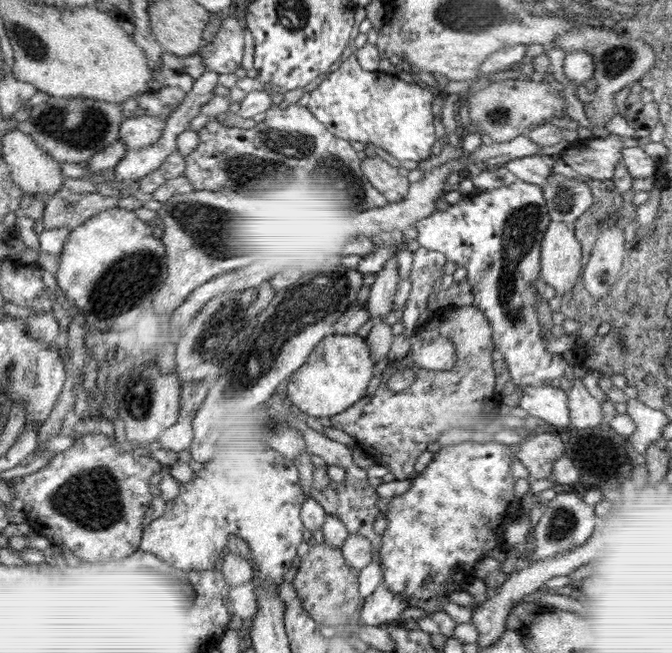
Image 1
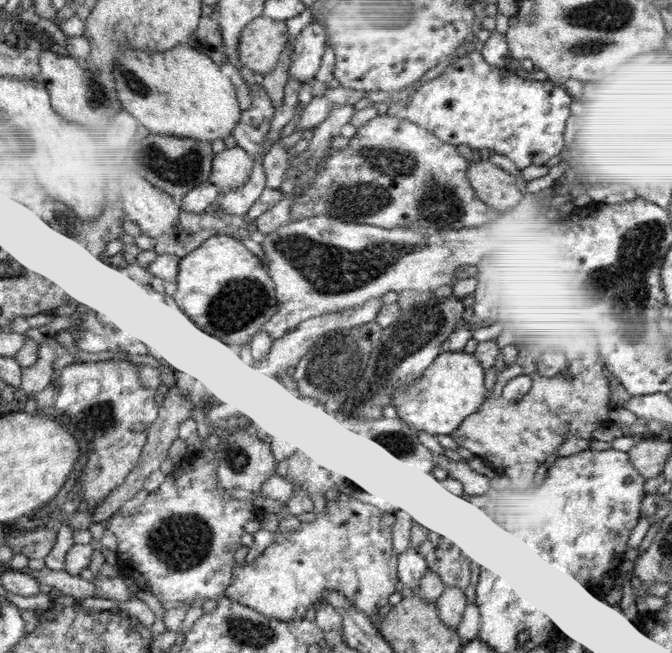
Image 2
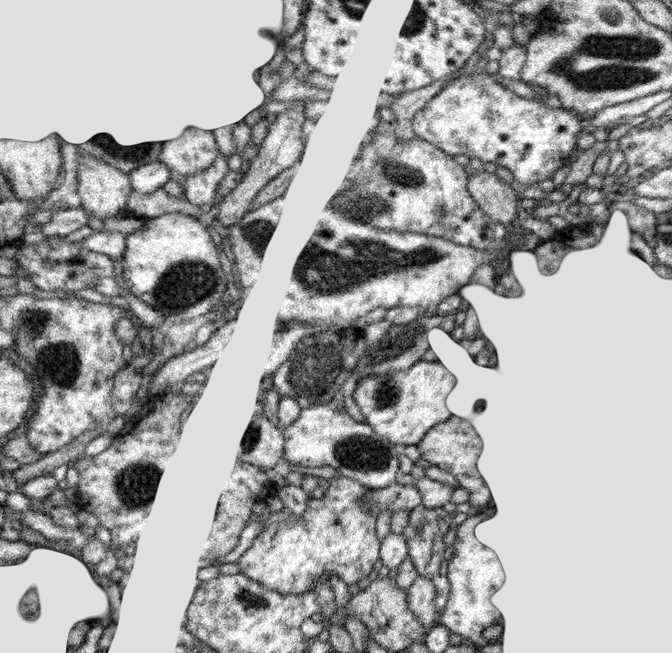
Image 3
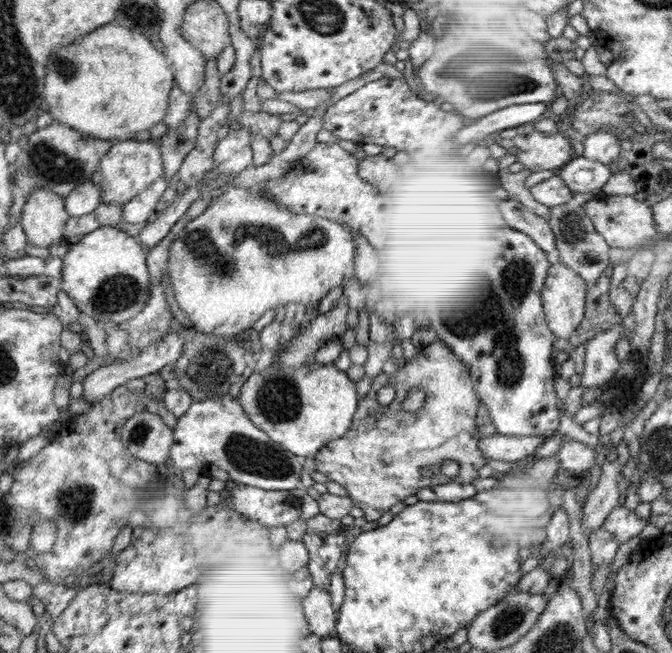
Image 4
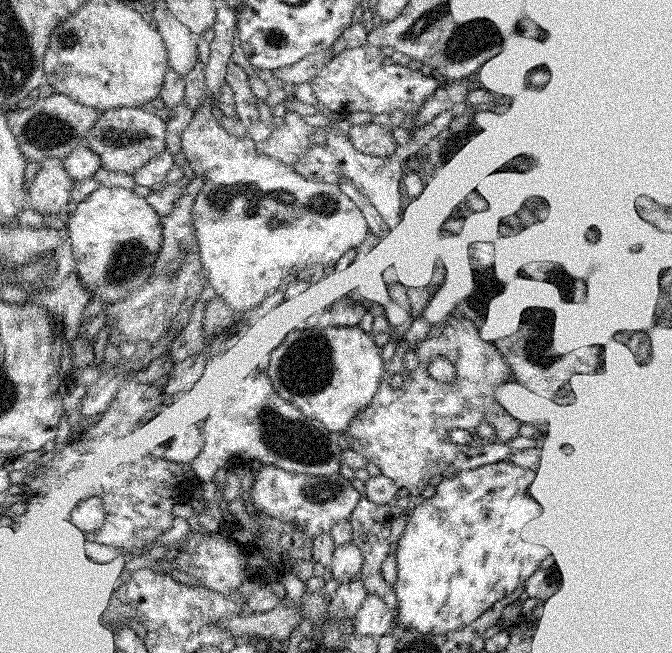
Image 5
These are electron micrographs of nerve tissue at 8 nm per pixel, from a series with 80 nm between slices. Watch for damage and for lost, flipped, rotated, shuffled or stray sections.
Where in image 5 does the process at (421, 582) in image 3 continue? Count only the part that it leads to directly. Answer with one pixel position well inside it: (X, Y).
(375, 617)

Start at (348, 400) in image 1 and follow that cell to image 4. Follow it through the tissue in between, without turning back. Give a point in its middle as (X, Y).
(299, 412)

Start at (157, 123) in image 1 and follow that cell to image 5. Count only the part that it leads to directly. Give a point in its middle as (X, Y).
(125, 138)

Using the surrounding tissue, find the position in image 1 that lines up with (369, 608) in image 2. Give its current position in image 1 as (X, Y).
(278, 562)

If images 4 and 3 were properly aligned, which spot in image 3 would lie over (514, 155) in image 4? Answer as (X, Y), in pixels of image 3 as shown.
(626, 152)

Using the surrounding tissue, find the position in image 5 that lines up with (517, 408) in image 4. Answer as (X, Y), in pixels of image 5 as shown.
(551, 383)

